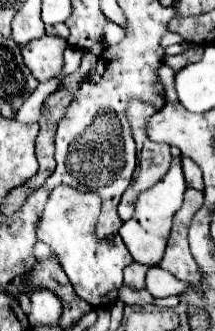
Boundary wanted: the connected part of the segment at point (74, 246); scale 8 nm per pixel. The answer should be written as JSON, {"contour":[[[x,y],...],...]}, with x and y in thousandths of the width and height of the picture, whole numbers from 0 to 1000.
{"contour":[[[256,565],[172,686],[172,722],[219,734],[274,776],[349,885],[442,927],[507,921],[507,909],[553,897],[553,873],[572,867],[572,813],[619,795],[619,776],[553,710],[479,728],[442,716],[442,668],[456,668],[470,619],[470,598],[447,583],[367,583],[330,565]]]}

